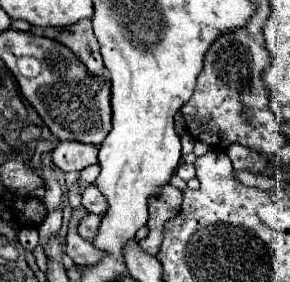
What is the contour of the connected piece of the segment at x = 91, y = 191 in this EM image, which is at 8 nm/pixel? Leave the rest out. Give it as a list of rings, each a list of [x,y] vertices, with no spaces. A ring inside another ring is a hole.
[[[94,184],[82,192],[82,208],[90,214],[98,214],[98,216],[106,214],[106,208],[108,208],[106,198],[100,194],[100,190]]]

